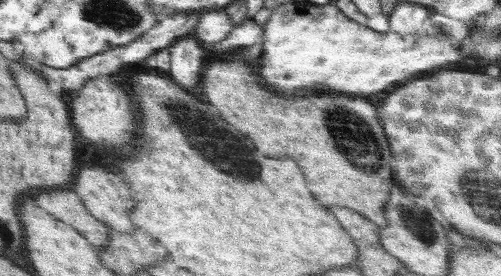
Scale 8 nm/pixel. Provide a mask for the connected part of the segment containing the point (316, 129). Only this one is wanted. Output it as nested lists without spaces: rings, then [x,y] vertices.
[[[235,57],[204,65],[201,95],[221,111],[229,125],[251,137],[261,155],[273,159],[289,155],[297,161],[303,167],[309,191],[321,205],[347,207],[381,228],[388,227],[383,209],[393,189],[391,153],[375,107],[363,99],[329,93],[313,93],[311,97],[273,95],[259,85],[253,67]]]

